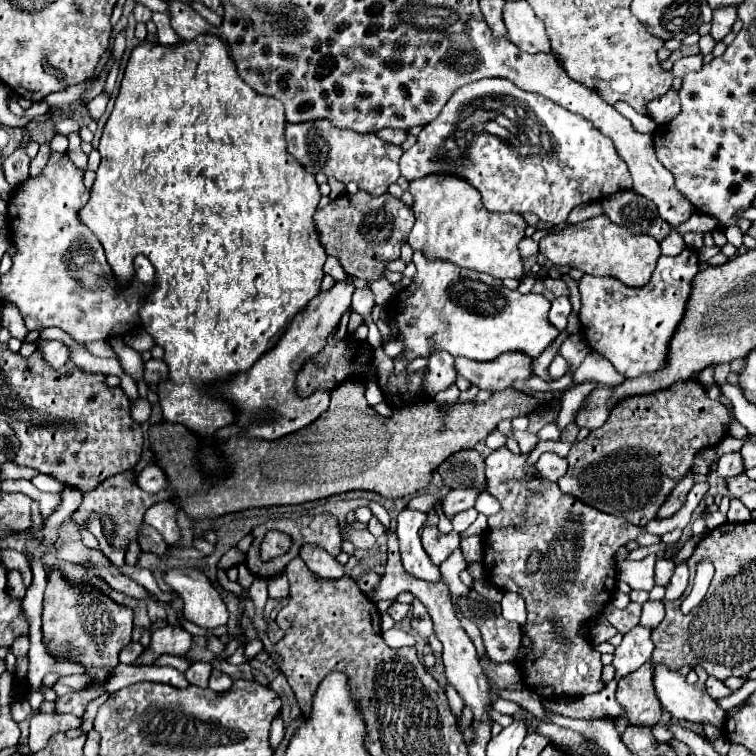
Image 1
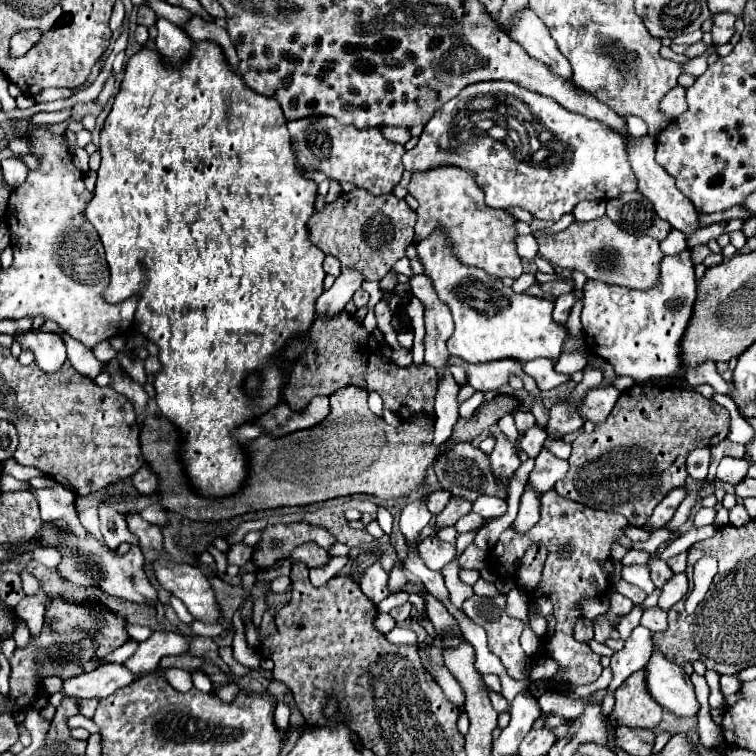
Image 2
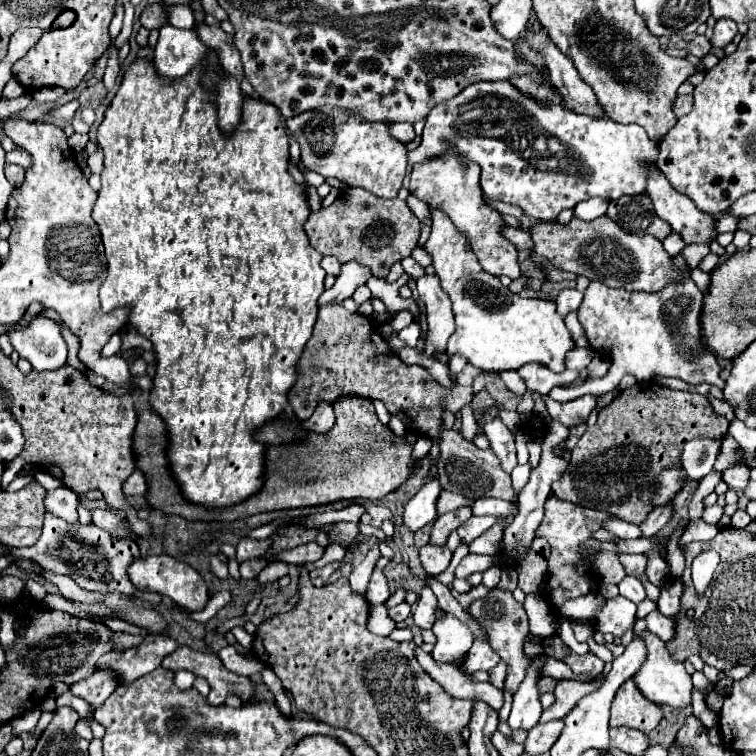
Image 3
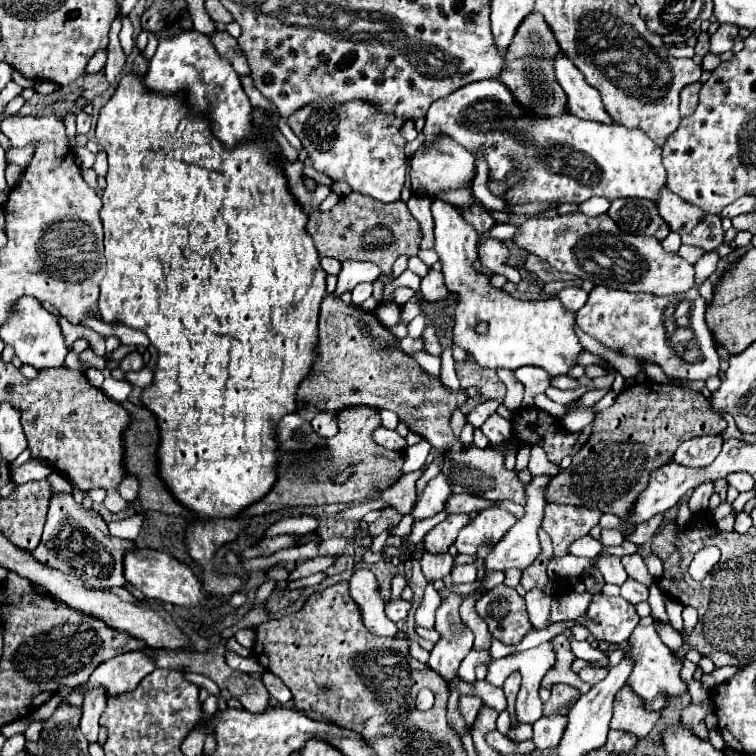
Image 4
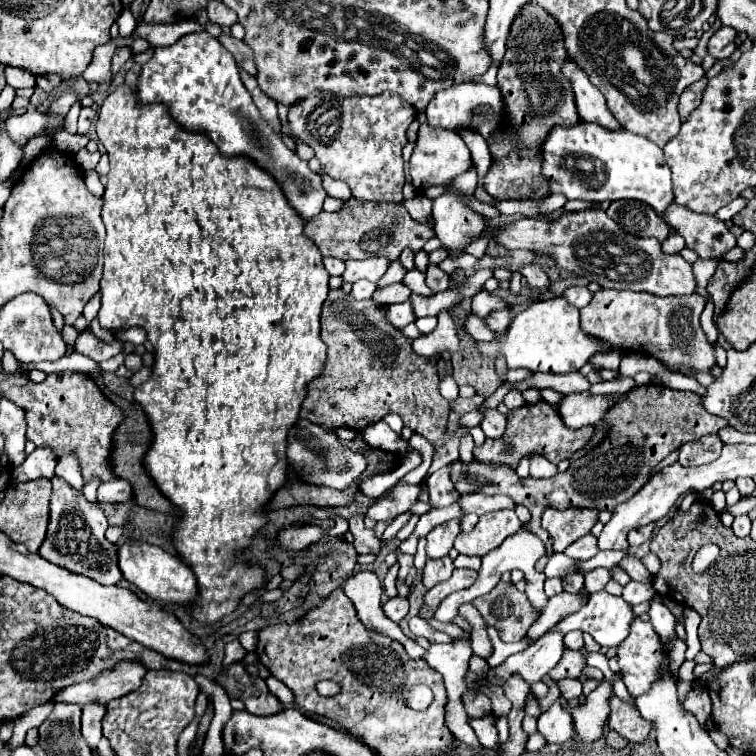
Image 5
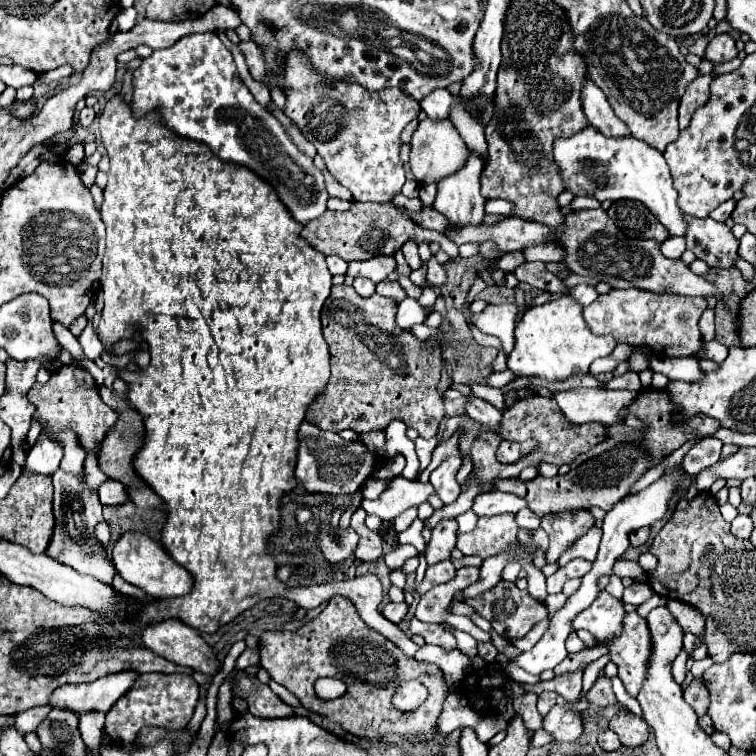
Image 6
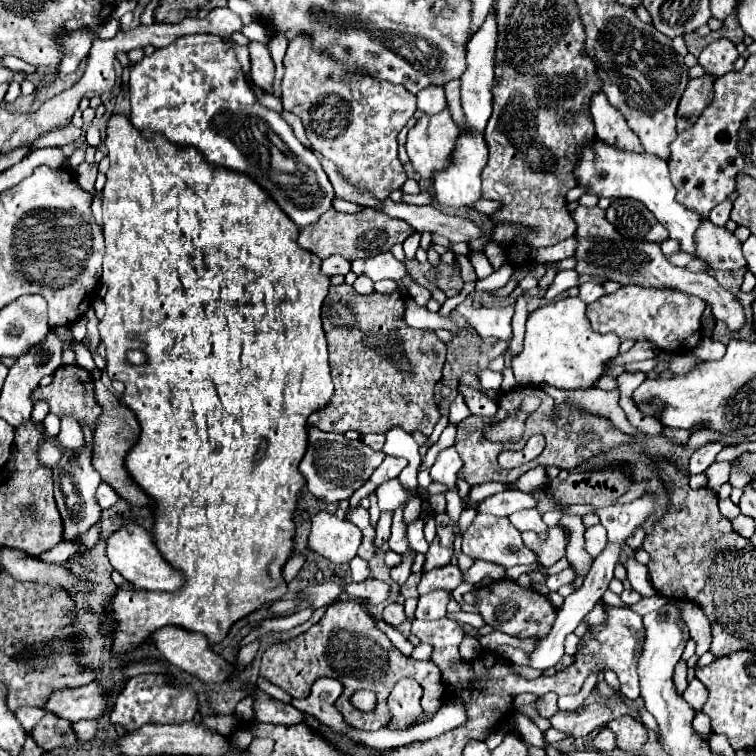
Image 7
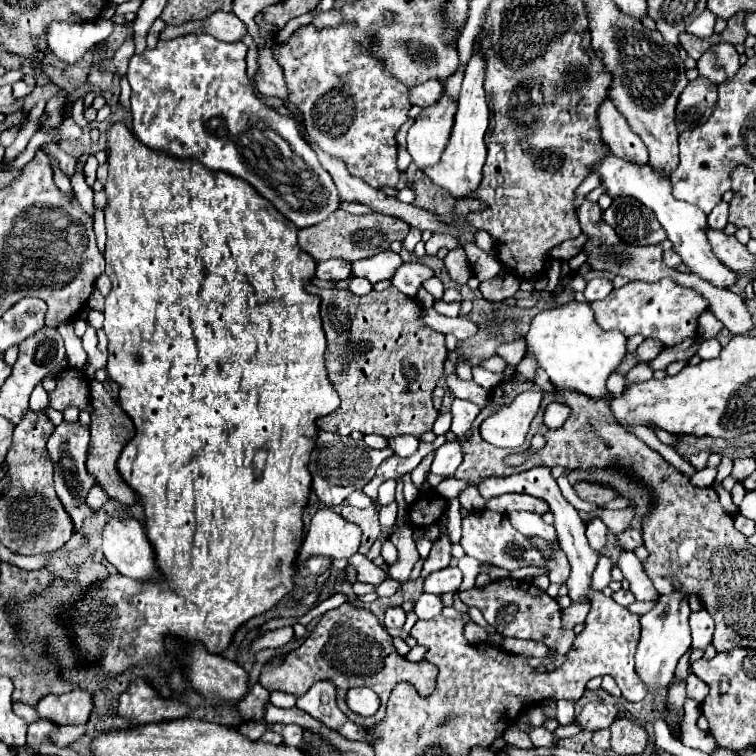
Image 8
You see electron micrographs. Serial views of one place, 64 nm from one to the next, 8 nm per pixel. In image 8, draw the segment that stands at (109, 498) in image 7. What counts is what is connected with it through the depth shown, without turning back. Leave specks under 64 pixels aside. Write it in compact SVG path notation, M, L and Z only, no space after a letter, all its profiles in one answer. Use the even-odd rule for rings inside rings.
M94 486L90 492L88 492L88 496L86 496L86 506L88 508L92 508L92 510L100 510L102 508L102 504L106 502L106 494L104 494L104 490L100 490L100 486Z

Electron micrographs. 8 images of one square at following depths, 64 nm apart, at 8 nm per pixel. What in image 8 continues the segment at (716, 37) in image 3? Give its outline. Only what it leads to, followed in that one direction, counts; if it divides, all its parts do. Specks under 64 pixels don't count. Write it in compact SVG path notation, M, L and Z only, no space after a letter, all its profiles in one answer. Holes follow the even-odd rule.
M720 42L720 44L712 46L708 52L704 52L704 56L698 60L696 68L698 68L700 76L708 78L712 84L724 84L730 78L734 78L740 68L738 52L734 50L732 44Z

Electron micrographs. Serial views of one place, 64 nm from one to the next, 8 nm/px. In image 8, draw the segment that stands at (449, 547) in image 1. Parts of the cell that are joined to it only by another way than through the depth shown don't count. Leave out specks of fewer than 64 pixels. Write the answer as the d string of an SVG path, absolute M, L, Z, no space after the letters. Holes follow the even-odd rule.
M444 568L440 572L434 572L424 580L424 592L430 594L444 594L444 592L458 592L462 584L462 572L460 568Z

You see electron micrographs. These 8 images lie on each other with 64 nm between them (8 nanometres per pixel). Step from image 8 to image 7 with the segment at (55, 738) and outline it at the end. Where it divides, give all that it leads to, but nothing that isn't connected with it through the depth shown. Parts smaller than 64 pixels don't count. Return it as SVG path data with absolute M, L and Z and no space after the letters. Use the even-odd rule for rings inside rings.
M82 720L72 724L72 730L80 740L92 740L96 734L96 720Z

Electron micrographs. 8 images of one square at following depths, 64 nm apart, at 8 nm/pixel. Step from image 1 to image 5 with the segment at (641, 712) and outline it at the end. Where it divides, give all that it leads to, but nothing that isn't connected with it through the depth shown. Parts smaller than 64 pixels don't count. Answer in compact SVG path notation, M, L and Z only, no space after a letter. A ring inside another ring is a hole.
M612 696L610 698L610 706L612 706L612 714L610 714L610 720L608 720L608 726L616 732L620 732L620 736L628 742L644 742L650 734L650 728L652 724L648 724L648 720L644 720L638 712L638 708L622 702L620 698Z

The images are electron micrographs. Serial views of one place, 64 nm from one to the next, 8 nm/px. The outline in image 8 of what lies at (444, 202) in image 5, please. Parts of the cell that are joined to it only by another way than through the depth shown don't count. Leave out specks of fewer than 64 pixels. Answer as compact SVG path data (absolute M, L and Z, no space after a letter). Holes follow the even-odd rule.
M474 46L472 60L468 62L468 68L464 74L464 82L458 98L458 112L456 112L448 146L438 164L422 168L422 172L444 190L444 194L454 198L466 198L468 192L474 192L476 186L480 184L482 166L486 160L486 144L484 144L486 128L488 128L488 104L486 104L486 92L484 92L484 60L478 52L478 46Z

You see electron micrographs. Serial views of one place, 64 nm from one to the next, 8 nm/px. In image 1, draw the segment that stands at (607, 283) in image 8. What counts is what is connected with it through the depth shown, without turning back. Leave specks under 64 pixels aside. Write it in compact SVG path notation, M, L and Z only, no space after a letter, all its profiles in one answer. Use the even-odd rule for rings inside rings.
M560 296L552 302L552 308L550 308L550 320L556 328L564 330L566 328L566 322L568 322L568 316L572 312L572 306L570 306L570 300L566 296Z

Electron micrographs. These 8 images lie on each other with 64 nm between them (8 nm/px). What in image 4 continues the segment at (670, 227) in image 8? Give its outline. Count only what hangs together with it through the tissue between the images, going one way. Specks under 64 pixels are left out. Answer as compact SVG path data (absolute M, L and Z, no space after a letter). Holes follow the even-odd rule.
M500 80L472 82L432 102L426 114L424 136L432 142L436 134L450 134L474 156L486 156L490 180L504 180L518 164L526 182L520 182L504 196L510 204L580 204L592 196L604 196L608 200L646 198L658 202L660 190L666 186L666 170L660 158L662 148L648 140L644 132L624 128L622 124L580 120L572 114L558 118L526 116ZM480 88L488 88L488 92L480 94Z

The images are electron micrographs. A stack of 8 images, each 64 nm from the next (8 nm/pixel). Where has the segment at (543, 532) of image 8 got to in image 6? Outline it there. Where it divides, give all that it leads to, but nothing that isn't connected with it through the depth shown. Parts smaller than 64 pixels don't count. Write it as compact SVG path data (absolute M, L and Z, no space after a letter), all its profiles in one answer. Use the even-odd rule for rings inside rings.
M524 508L516 514L516 524L520 528L528 528L528 530L538 530L540 528L540 518L530 510L530 508Z

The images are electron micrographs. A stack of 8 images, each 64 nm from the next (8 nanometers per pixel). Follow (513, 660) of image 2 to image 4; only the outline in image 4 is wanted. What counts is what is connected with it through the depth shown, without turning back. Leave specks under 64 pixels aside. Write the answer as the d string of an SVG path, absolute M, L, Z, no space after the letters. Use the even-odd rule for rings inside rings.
M504 584L484 592L476 600L476 612L486 620L490 632L504 644L518 644L530 632L524 598ZM514 672L510 678L506 678L504 682L504 692L506 692L506 698L508 698L508 712L510 712L510 720L512 720L512 728L516 728L518 720L516 720L516 714L514 714L514 708L516 708L516 696L518 696L518 690L520 690L520 674Z

